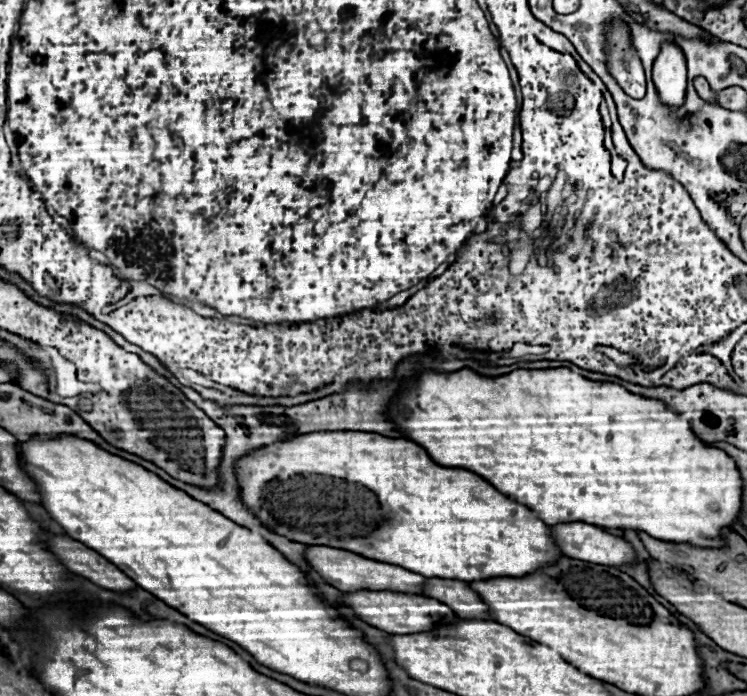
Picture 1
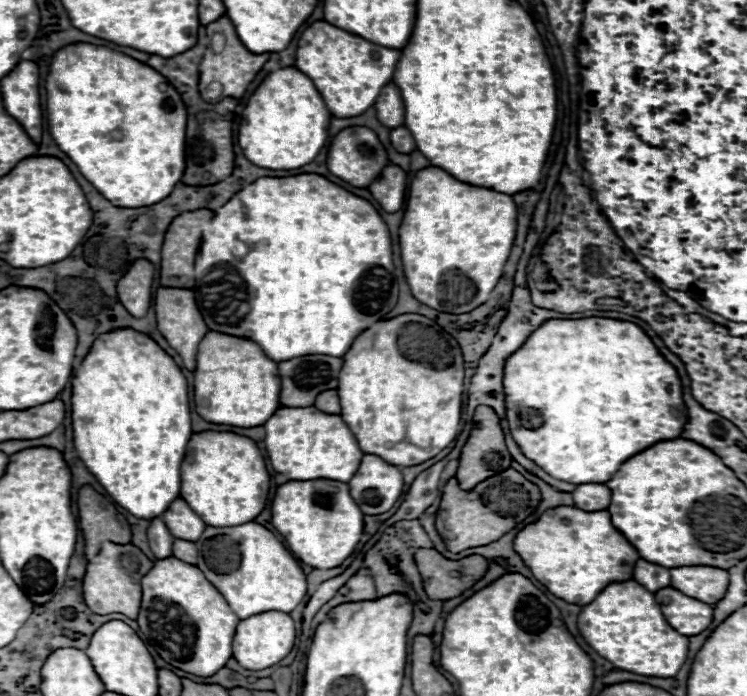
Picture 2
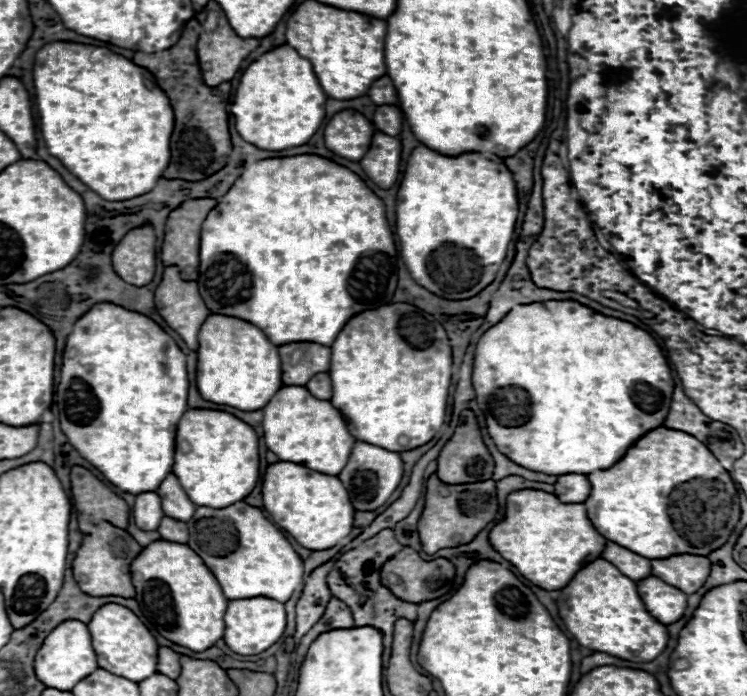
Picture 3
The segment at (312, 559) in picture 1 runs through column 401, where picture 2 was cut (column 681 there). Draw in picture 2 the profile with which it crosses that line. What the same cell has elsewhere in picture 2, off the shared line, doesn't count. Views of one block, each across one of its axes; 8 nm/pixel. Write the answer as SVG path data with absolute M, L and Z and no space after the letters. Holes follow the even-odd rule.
M706 566L672 568L670 578L672 588L706 604L716 604L726 594L728 588L728 572L722 568Z

